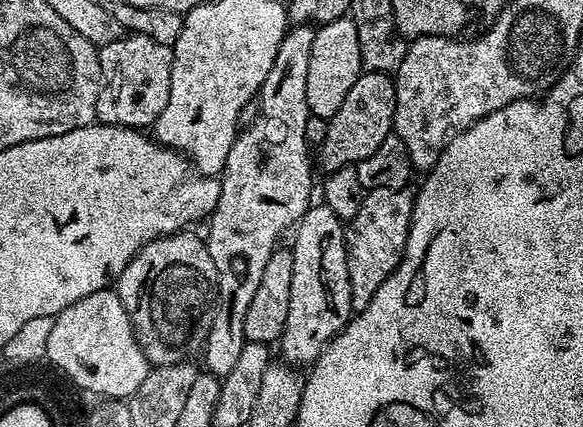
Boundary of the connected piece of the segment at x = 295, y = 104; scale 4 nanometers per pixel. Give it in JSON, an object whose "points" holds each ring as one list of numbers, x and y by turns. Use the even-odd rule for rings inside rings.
{"points":[[310,22,287,27,286,36,280,42,280,50,276,54,276,62,272,62,272,70,268,70,268,78,264,78,256,97,258,117,247,128,245,125,239,131,232,150,228,150,226,164,220,173,222,186,220,198,208,217,210,233,205,233,204,236,208,254,212,254,212,266,216,266,218,279,216,303,213,305,214,317,210,320,210,329,206,332,206,345,202,348,202,360,206,363,205,371,211,376,224,377,228,374,228,370,232,370,232,366,236,366,240,350,248,342,244,334,244,314,252,304,252,297,260,286,264,266,268,266,268,258,279,243,278,235,286,227,289,229,297,222,312,204,310,191,313,188,315,191,316,180,314,184,314,176,310,173,312,148,304,138,304,122,308,122,312,114,308,78,315,31,315,25]]}

